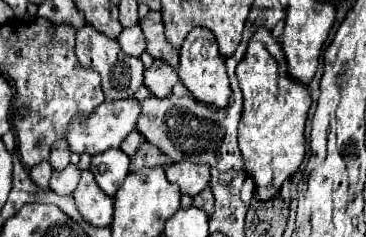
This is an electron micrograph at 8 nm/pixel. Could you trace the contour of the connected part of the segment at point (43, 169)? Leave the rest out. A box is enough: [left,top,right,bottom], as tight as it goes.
[29,162,53,188]

